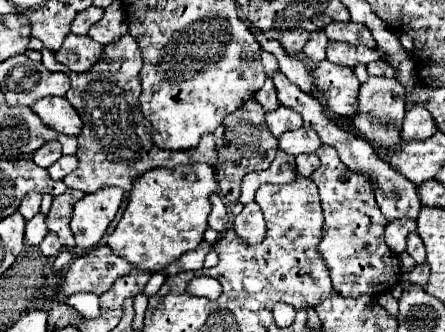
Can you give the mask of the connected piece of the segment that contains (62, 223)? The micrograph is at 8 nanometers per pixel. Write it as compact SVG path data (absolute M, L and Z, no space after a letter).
M66 190L60 196L54 196L52 208L46 216L46 226L50 232L54 232L60 238L60 244L66 248L74 246L74 234L70 230L70 218L74 204L82 198L84 194L80 190Z

